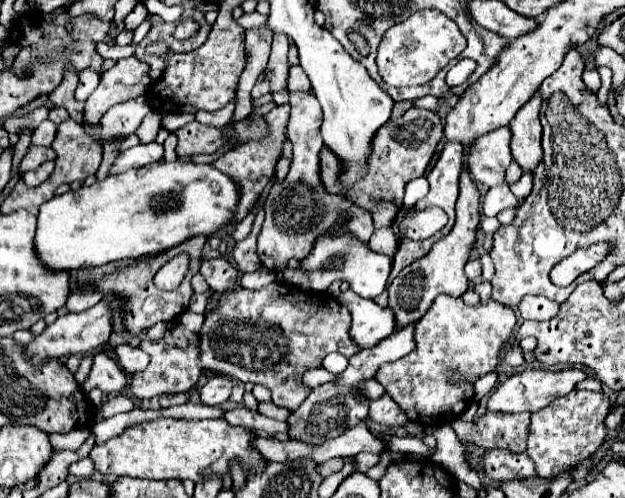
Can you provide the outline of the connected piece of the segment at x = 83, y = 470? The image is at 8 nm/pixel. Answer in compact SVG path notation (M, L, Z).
M89 457L83 458L80 461L73 463L68 468L69 475L75 475L82 478L89 477L94 472L94 463Z

